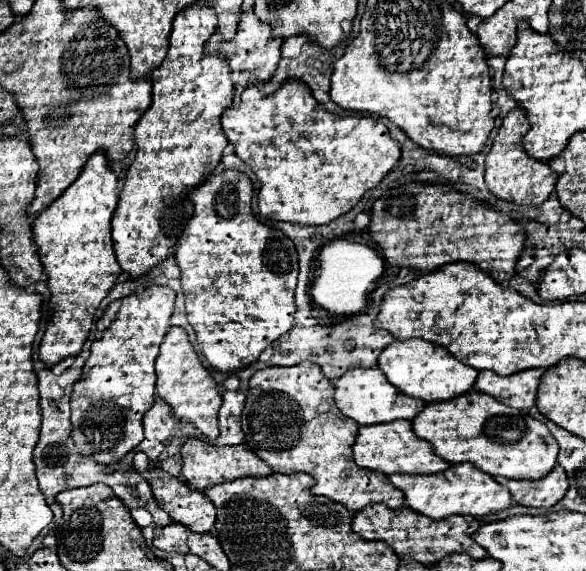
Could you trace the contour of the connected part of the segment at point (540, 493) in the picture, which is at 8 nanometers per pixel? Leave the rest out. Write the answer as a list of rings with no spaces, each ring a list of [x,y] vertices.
[[[561,465],[553,467],[553,471],[549,471],[545,477],[535,481],[515,481],[515,479],[497,477],[497,483],[507,485],[515,503],[527,507],[543,507],[543,509],[557,505],[569,487],[567,475]]]

